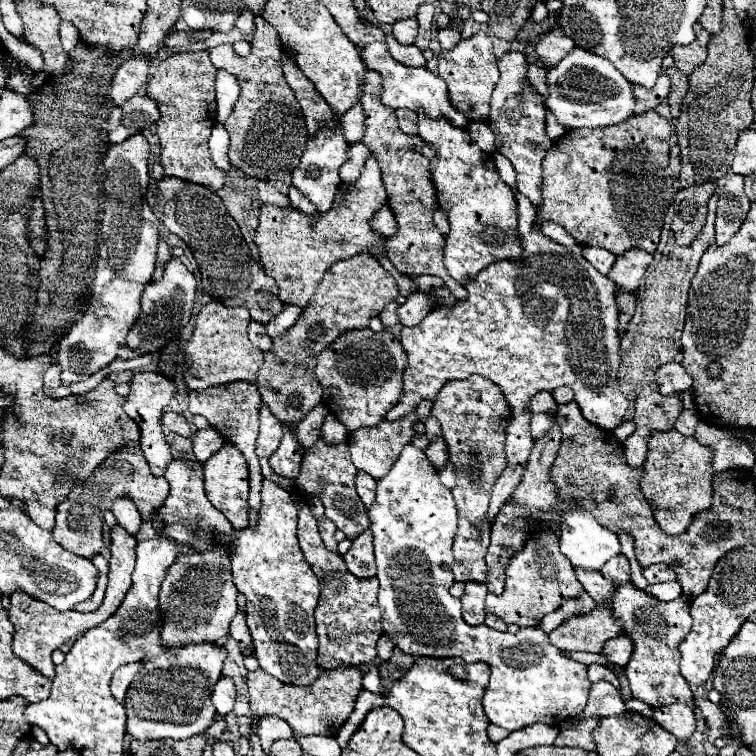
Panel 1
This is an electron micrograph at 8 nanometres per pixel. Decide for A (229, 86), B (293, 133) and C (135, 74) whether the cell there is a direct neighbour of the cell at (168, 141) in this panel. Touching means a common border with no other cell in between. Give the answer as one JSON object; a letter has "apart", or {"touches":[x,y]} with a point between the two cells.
{"A":{"touches":[215,96]},"B":{"touches":[211,61]},"C":{"touches":[147,82]}}

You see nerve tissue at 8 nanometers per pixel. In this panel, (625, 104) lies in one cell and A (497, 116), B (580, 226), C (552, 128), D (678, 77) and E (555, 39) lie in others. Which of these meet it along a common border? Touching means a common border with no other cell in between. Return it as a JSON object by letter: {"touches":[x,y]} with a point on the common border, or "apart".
{"A":{"touches":[545,105]},"B":{"touches":[602,126]},"C":{"touches":[556,120]},"D":"apart","E":{"touches":[562,58]}}

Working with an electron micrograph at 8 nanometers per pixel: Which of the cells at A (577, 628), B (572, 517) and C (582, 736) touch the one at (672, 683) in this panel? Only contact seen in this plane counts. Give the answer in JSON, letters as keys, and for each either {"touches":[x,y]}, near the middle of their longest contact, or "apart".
{"A":{"touches":[611,616]},"B":{"touches":[587,570]},"C":"apart"}

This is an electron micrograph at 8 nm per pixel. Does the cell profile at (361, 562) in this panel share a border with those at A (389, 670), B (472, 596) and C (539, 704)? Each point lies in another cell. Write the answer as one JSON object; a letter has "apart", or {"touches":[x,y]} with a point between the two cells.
{"A":"apart","B":"apart","C":{"touches":[372,551]}}

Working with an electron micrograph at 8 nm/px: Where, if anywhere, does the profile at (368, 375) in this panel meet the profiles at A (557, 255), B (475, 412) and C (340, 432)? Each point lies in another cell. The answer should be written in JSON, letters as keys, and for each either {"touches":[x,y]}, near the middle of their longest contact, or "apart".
{"A":{"touches":[402,377]},"B":"apart","C":{"touches":[339,420]}}

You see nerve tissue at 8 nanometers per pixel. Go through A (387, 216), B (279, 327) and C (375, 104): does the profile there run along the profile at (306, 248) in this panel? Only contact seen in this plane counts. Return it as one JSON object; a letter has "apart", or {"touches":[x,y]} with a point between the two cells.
{"A":{"touches":[371,225]},"B":{"touches":[294,304]},"C":{"touches":[381,175]}}

